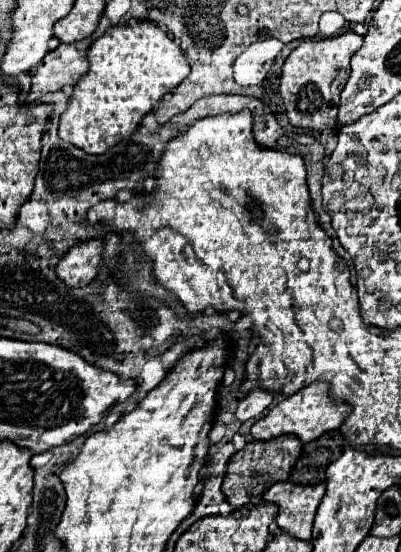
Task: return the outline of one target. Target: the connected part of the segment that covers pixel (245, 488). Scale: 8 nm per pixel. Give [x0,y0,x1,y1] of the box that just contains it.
[222,434,302,508]

